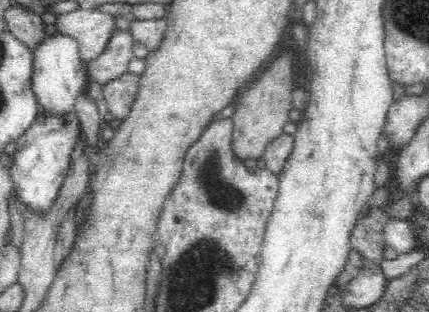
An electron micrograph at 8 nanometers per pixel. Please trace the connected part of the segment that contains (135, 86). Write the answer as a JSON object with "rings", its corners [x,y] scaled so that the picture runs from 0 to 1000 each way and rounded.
{"rings":[[[303,234],[282,237],[277,250],[240,269],[238,298],[249,330],[254,359],[263,365],[268,381],[296,378],[296,365],[305,359],[315,308],[324,288],[324,240]]]}

